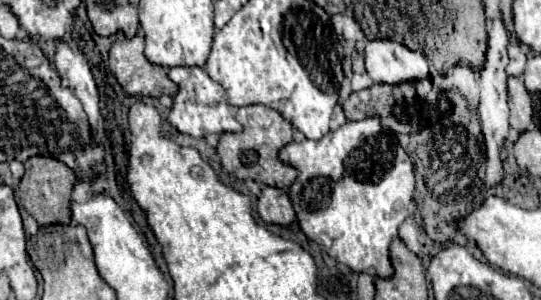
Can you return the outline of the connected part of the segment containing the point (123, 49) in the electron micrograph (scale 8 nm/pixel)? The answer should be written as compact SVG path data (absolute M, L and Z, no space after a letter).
M116 34L108 66L128 96L158 98L162 94L172 94L174 90L164 68L150 64L144 58L144 36L126 38L124 34Z

